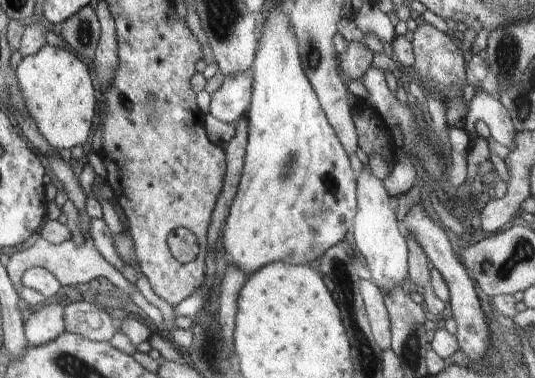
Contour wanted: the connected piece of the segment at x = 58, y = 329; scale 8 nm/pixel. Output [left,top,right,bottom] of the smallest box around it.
[24,302,65,346]

